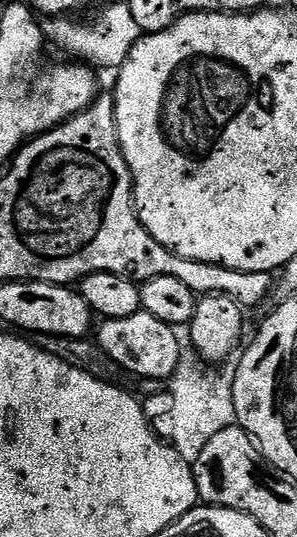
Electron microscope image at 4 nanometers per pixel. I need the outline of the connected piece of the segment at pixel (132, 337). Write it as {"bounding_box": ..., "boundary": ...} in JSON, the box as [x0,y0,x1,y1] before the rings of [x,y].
{"bounding_box":[95,310,183,381],"boundary":[[[144,310],[131,314],[131,318],[102,319],[96,325],[95,344],[118,364],[122,373],[129,372],[136,378],[169,381],[175,374],[183,357],[178,329],[172,324],[155,318],[155,314]]]}

